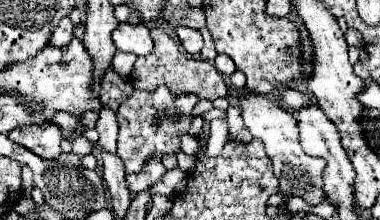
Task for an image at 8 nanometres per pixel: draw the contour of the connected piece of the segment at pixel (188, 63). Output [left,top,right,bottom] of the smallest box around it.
[130,28,228,100]

